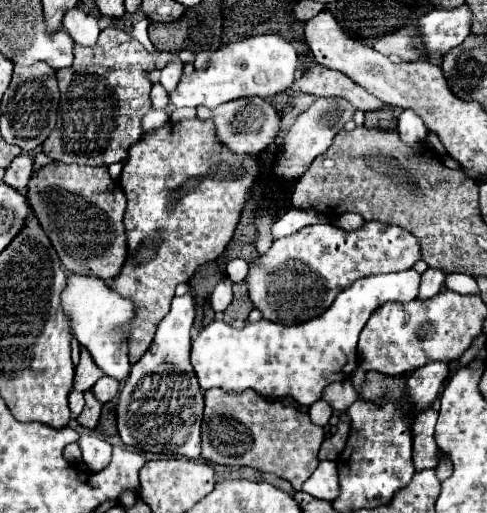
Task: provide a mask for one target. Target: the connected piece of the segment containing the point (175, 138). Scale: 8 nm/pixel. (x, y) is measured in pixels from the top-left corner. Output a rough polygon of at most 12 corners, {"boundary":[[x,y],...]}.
{"boundary":[[211,121],[129,149],[129,361],[231,241],[257,177]]}

